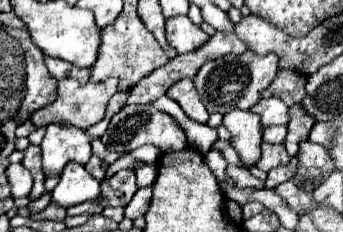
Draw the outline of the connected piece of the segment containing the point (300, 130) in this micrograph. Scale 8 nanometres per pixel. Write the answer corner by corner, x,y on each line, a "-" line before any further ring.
299,105
289,107
289,115
291,115
291,123
287,125
289,133
285,139
285,149
287,149
289,157
295,157
299,151
299,143
309,137
309,131
315,125
315,121

